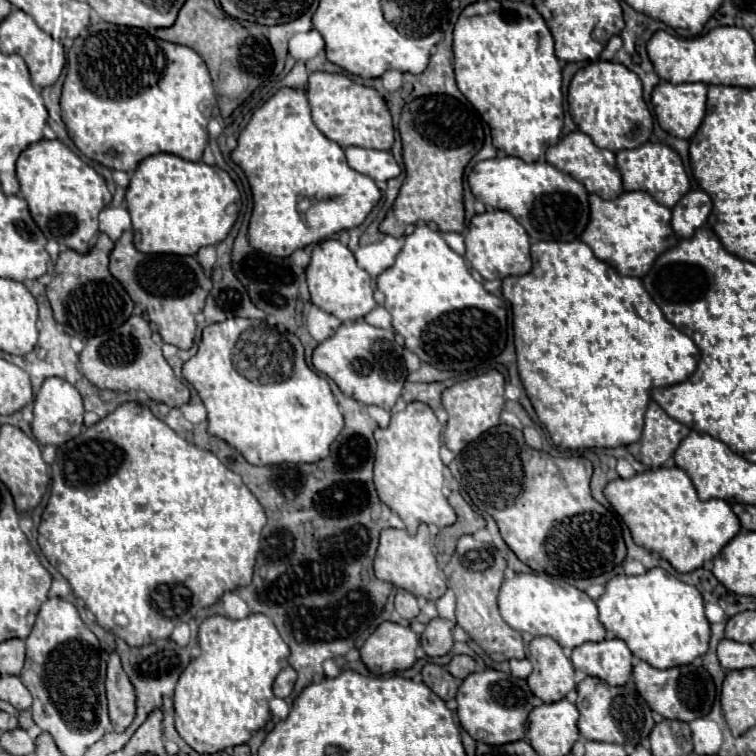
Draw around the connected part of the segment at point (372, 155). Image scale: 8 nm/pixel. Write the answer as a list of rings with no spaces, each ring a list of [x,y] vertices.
[[[347,147],[345,155],[347,155],[347,163],[351,169],[355,169],[375,181],[389,181],[401,173],[395,157],[389,151]]]

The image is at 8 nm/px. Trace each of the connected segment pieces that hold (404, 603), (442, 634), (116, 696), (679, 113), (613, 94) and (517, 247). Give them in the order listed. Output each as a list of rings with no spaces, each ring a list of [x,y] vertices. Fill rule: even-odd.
[[[399,591],[395,595],[395,609],[403,619],[411,621],[411,619],[415,619],[419,615],[419,601],[417,601],[415,595],[411,595],[407,591]]]
[[[433,619],[429,621],[427,629],[421,635],[421,647],[429,657],[441,657],[447,655],[453,647],[453,623],[447,619]]]
[[[111,653],[107,663],[107,701],[109,701],[109,717],[113,731],[123,733],[135,719],[137,711],[137,695],[133,691],[133,683],[125,675],[121,667],[121,659],[117,653]]]
[[[661,81],[653,89],[651,97],[661,129],[679,139],[691,139],[695,135],[705,115],[705,101],[707,101],[705,83],[673,85]]]
[[[593,61],[581,67],[569,85],[569,113],[575,125],[587,133],[593,143],[601,149],[613,153],[621,149],[633,149],[645,143],[653,131],[653,117],[643,101],[641,79],[621,63],[611,61]],[[635,129],[635,137],[631,137]]]
[[[491,209],[481,215],[475,215],[465,233],[467,253],[465,259],[483,279],[505,279],[511,275],[525,275],[531,271],[533,261],[529,253],[529,235],[507,211]]]

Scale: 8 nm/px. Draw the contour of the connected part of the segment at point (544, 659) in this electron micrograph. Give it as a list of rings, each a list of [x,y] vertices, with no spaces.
[[[535,637],[529,643],[529,661],[533,665],[527,677],[529,689],[543,703],[561,701],[577,687],[571,661],[565,657],[563,647],[551,637]]]

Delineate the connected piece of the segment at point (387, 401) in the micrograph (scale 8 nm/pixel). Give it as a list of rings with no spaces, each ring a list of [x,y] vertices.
[[[359,319],[349,325],[343,323],[333,337],[317,345],[317,349],[313,351],[313,367],[329,375],[345,395],[365,405],[379,405],[383,409],[393,409],[405,383],[405,371],[401,367],[393,369],[387,363],[383,355],[387,351],[393,353],[395,357],[401,357],[403,353],[403,347],[395,341],[395,333],[373,327],[367,321]]]

